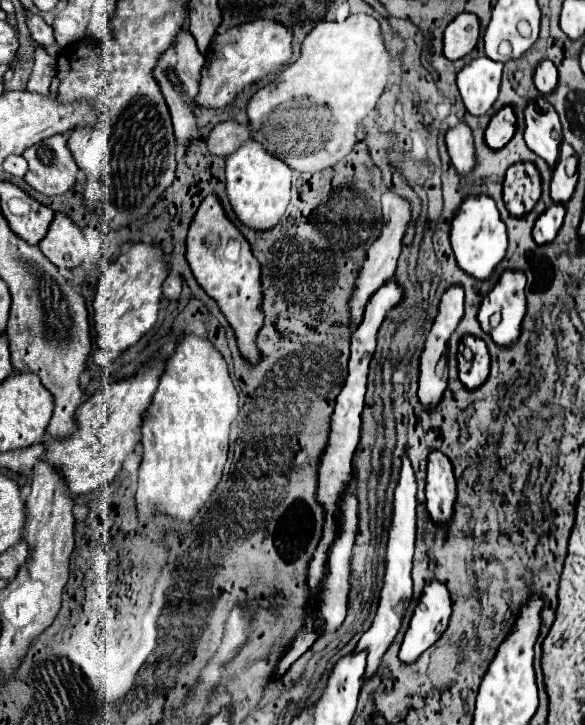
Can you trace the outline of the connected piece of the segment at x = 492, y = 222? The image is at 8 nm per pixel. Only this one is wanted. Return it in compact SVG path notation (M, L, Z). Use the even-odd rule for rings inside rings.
M472 194L462 200L450 222L450 244L458 266L466 274L478 280L486 280L486 276L490 276L490 272L506 254L506 226L502 224L500 212L490 196Z

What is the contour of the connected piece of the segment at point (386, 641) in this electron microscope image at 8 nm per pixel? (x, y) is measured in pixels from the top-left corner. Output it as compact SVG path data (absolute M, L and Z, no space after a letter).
M408 454L402 456L402 468L400 468L400 478L394 490L394 502L392 502L392 522L388 528L388 544L386 544L386 570L382 578L382 588L380 588L380 600L378 600L378 610L372 626L362 634L358 640L356 650L366 650L368 652L368 668L366 676L376 674L376 670L382 664L382 656L392 644L400 624L402 616L410 604L412 598L412 554L414 554L414 540L416 540L416 476L410 464Z

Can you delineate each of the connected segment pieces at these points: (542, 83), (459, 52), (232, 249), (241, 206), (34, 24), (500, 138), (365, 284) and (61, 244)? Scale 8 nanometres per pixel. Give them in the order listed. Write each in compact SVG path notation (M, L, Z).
M542 60L534 70L534 86L540 94L552 92L554 84L558 84L558 72L550 60Z
M458 14L444 30L444 56L458 60L472 52L480 36L480 20L470 14Z
M208 196L200 204L190 224L186 238L186 260L194 272L196 282L212 300L218 302L228 324L234 328L240 354L248 360L248 364L258 364L258 360L262 360L262 352L256 346L256 336L264 324L260 262L252 256L250 244L242 232L226 218L216 196Z
M246 142L234 156L226 158L226 194L236 218L256 230L266 232L272 230L280 220L290 202L290 182L292 182L290 166L282 164L276 156L268 154L258 142Z
M24 12L24 18L26 18L26 26L28 26L32 38L34 38L40 46L48 48L50 44L54 44L52 28L50 28L50 26L40 18L40 16L32 16L30 12Z
M506 106L506 108L498 110L492 116L492 120L490 120L490 124L488 124L486 132L484 132L486 146L490 150L494 150L494 152L504 148L510 142L510 138L514 136L514 130L516 130L516 116L514 116L512 108Z
M390 190L382 196L382 220L384 220L384 226L382 226L382 232L380 236L374 240L374 244L370 244L368 252L366 252L366 258L360 266L360 272L356 276L356 282L354 282L354 290L352 290L352 298L350 298L350 330L356 330L362 316L364 316L364 308L368 304L368 300L372 298L372 294L382 288L390 276L394 276L394 270L396 270L396 260L400 256L400 244L402 244L402 236L406 232L406 226L410 222L410 204L402 198L398 198L396 194L392 194Z
M56 214L48 234L42 238L38 248L56 268L76 268L86 256L86 240L82 230L66 216Z

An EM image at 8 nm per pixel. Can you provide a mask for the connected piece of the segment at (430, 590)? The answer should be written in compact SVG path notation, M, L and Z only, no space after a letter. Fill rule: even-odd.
M432 580L424 586L422 596L414 608L408 630L400 646L400 660L414 662L420 654L430 648L440 634L446 630L450 620L450 596L442 582Z

